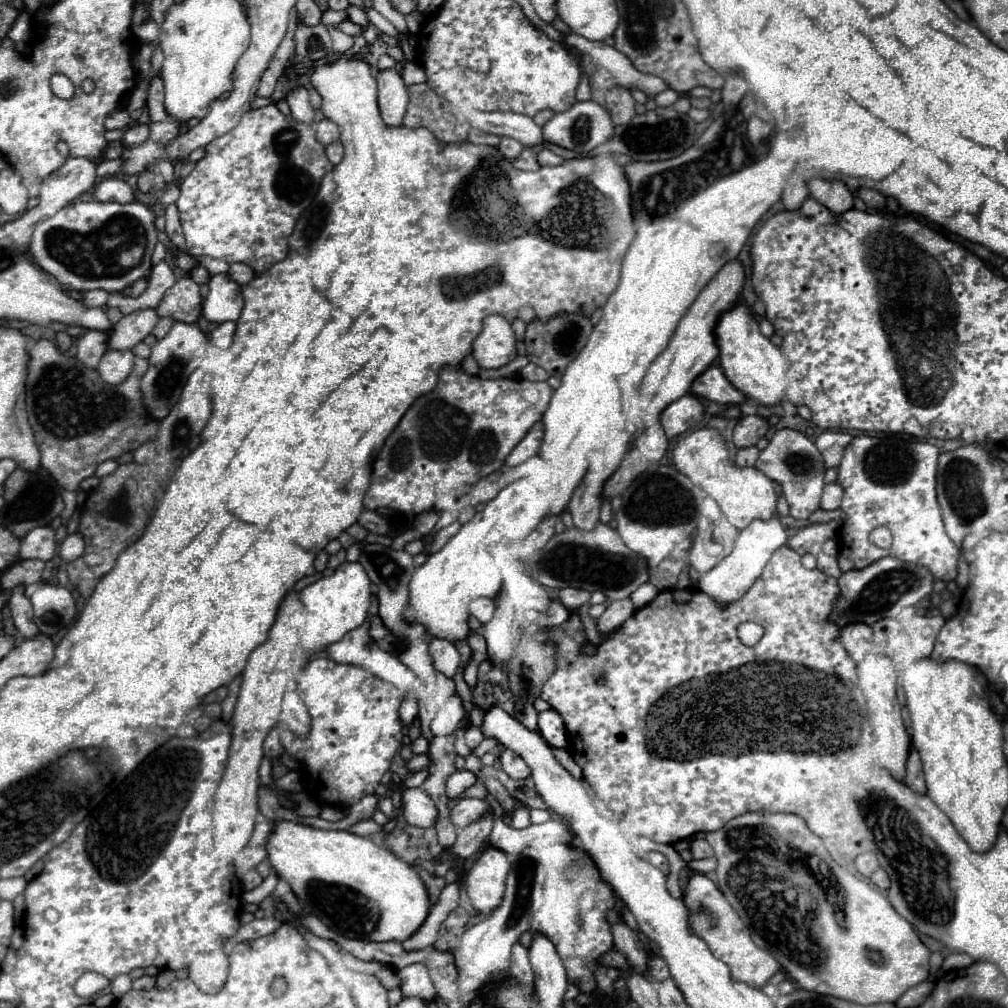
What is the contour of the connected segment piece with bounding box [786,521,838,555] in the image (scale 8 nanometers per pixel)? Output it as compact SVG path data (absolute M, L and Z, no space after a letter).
M832 521L832 523L808 525L808 527L800 529L794 537L790 537L786 545L788 545L790 549L794 549L798 555L806 555L806 553L818 555L818 553L822 551L824 541L836 535L836 529L838 529L838 525L836 525L834 521Z

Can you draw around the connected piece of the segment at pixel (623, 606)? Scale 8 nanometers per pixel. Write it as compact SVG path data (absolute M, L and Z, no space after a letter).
M626 599L626 601L612 601L606 607L606 611L596 619L598 633L600 635L608 635L608 633L616 631L632 615L634 615L634 605L632 605L630 599Z

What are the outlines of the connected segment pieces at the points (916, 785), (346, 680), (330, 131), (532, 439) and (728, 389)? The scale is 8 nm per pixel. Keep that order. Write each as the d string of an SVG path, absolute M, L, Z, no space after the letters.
M916 751L910 753L904 783L906 783L914 793L920 793L920 795L926 793L926 783L924 783L924 773L922 773L922 763L920 763L920 757L918 757Z
M324 657L312 659L306 665L298 677L296 693L312 717L310 737L298 739L290 731L280 731L280 739L290 757L306 763L310 769L316 767L320 773L326 789L320 788L320 793L311 798L317 803L319 799L324 805L350 807L364 795L374 793L404 737L400 735L398 721L398 707L404 693L362 667L338 665Z
M322 119L322 121L314 123L314 129L316 129L316 137L322 145L330 145L330 143L338 141L338 137L340 137L338 125L332 123L330 119Z
M538 421L528 433L526 437L514 447L514 451L506 457L506 465L520 465L524 463L526 459L534 457L538 453L538 447L540 447L540 441L542 441L542 423Z
M708 367L702 375L698 375L692 383L692 393L714 403L742 403L746 399L730 385L720 367Z

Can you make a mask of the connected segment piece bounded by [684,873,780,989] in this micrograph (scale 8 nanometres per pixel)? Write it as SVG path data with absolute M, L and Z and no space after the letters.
M692 873L688 885L684 887L684 905L688 909L690 931L702 941L706 941L712 955L730 967L730 975L734 981L742 981L754 989L762 989L770 981L770 977L780 971L778 961L770 953L754 945L744 921L730 907L730 903L710 877L702 873Z

